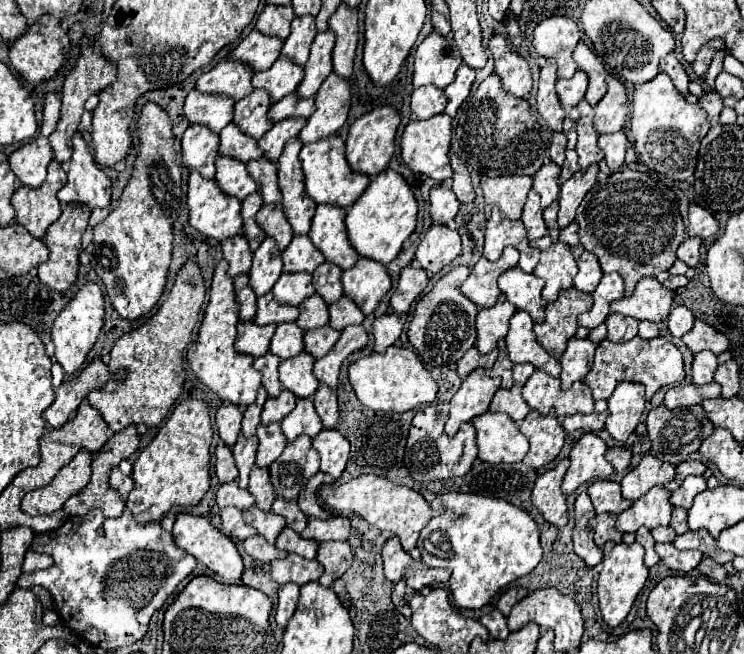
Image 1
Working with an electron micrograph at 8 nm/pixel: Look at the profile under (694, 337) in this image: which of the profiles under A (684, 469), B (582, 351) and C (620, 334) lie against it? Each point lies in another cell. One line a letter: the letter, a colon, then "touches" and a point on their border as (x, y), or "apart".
A: apart
B: apart
C: apart

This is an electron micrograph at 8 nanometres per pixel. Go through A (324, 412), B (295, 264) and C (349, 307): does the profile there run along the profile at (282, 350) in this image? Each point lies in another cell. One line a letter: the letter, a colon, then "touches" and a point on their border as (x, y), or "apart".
A: apart
B: apart
C: apart

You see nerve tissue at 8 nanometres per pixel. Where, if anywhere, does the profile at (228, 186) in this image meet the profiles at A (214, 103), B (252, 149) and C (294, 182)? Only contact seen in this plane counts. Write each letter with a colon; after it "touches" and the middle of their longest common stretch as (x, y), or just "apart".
A: apart
B: touches (233, 157)
C: apart

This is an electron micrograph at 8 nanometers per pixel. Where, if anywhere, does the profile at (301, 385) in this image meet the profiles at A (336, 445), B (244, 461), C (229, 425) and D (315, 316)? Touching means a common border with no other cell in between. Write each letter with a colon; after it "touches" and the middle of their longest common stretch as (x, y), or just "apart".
A: apart
B: apart
C: apart
D: apart

